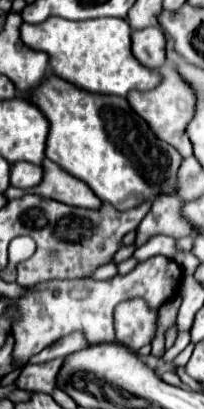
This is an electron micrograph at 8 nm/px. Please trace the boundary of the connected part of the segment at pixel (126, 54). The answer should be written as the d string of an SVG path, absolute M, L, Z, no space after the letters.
M51 17L43 23L21 23L19 27L21 41L49 55L49 67L61 79L91 91L91 93L109 93L125 97L131 89L149 91L159 85L161 75L157 71L145 69L135 61L131 53L131 27L125 19L87 19L87 21L69 21L61 17Z

